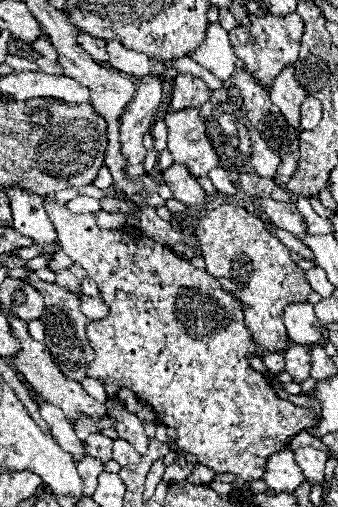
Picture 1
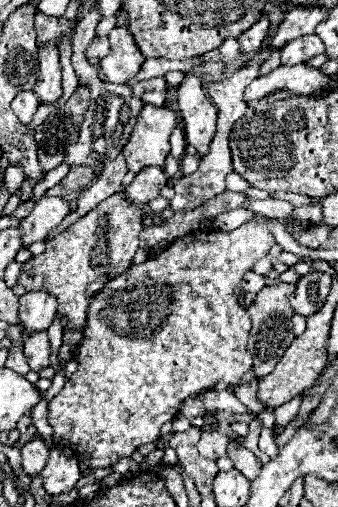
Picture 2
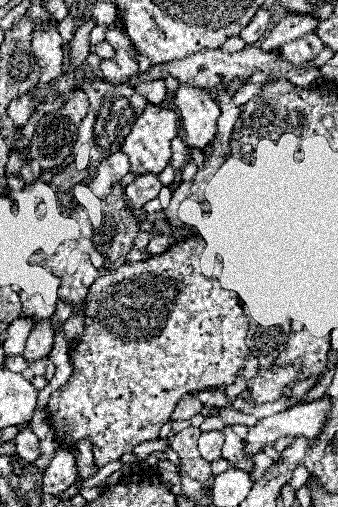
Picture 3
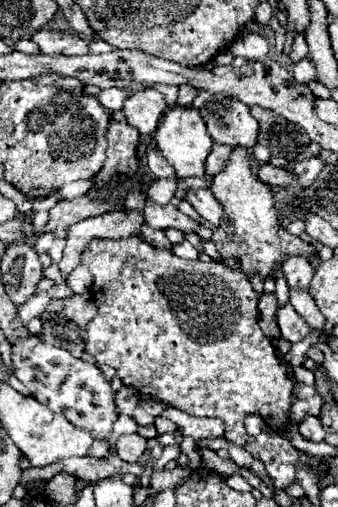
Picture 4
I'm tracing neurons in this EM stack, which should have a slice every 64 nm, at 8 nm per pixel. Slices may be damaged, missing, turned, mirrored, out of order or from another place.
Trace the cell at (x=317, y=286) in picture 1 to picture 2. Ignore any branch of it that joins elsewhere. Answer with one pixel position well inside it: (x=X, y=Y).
(x=11, y=274)

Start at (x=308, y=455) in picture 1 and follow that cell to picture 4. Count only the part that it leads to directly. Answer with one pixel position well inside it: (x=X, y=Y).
(x=312, y=429)

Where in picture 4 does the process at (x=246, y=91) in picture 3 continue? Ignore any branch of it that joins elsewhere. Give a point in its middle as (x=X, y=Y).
(x=112, y=98)

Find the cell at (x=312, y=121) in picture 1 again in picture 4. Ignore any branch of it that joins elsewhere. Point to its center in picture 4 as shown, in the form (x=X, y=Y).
(x=329, y=110)

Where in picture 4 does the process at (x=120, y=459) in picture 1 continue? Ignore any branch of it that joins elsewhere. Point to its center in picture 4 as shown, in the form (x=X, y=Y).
(x=129, y=448)

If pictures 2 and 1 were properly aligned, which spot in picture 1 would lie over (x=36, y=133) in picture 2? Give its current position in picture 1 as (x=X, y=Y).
(x=302, y=138)

